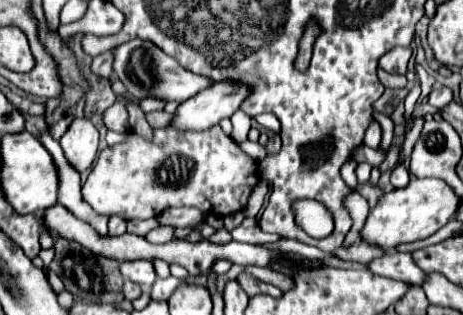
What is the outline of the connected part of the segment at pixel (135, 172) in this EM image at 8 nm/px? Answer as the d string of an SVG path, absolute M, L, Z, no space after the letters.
M170 125L170 127L154 129L152 141L142 139L136 133L128 133L124 143L116 145L110 151L100 151L96 159L96 167L90 171L82 187L82 197L100 215L120 215L126 221L152 219L168 207L184 207L184 205L198 207L206 213L230 215L246 207L250 189L254 189L256 183L258 183L256 161L250 159L246 153L242 153L236 141L224 135L218 125L206 131L186 131L186 133Z

